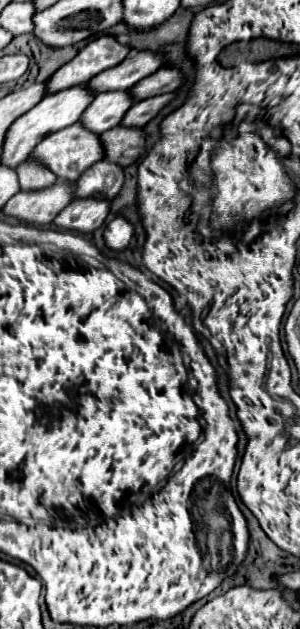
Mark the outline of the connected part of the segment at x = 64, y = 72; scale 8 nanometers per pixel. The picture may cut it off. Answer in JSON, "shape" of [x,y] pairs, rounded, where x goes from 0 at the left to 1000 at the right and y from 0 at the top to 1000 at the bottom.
{"shape":[[[373,54],[307,64],[253,86],[247,95],[233,95],[173,118],[173,146],[200,146],[213,140],[307,127],[333,114],[400,102],[427,89],[427,83],[433,73],[400,70],[393,60]]]}

